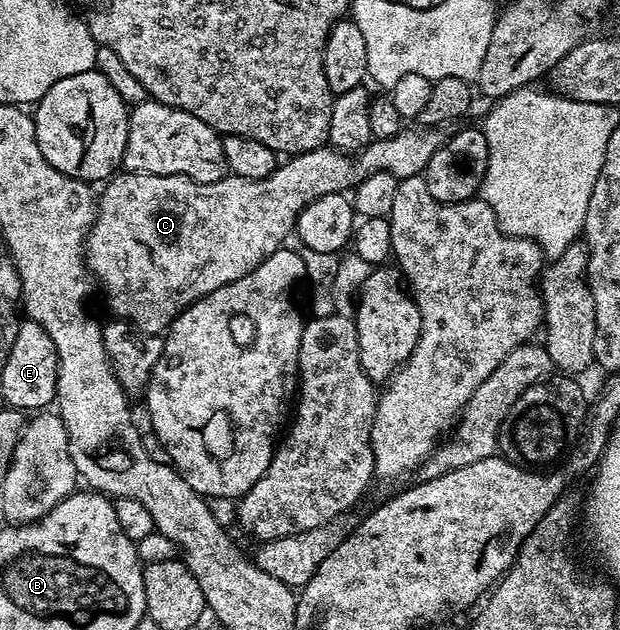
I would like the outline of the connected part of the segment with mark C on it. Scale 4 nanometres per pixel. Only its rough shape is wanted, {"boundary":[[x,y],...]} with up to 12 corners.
{"boundary":[[449,134],[324,144],[265,178],[119,172],[87,231],[107,306],[162,335],[369,176]]}

